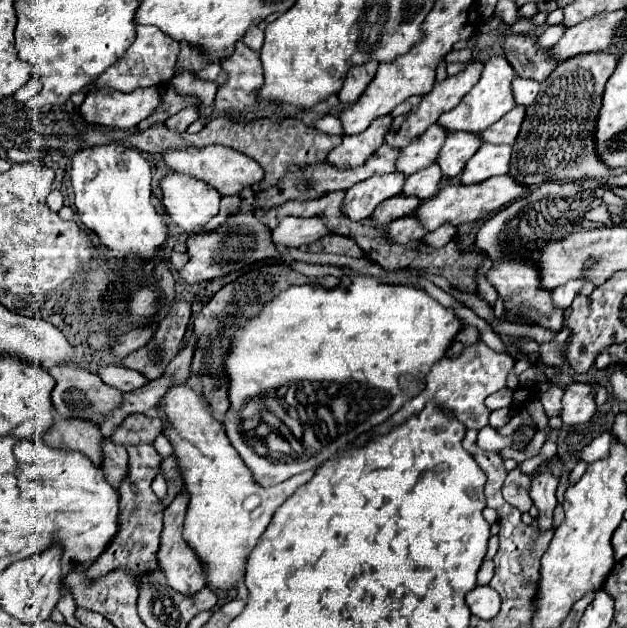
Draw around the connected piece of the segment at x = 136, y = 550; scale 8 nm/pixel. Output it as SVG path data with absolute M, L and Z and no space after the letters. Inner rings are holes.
M138 445L138 447L128 447L130 455L130 471L128 477L122 483L120 491L120 513L118 513L118 531L116 537L108 543L104 553L92 563L88 577L102 577L104 573L110 573L110 569L120 569L126 567L134 577L140 573L146 573L148 569L154 569L156 563L156 551L158 551L158 541L162 533L162 513L164 505L162 499L156 497L152 491L152 481L160 473L162 457L152 445Z

